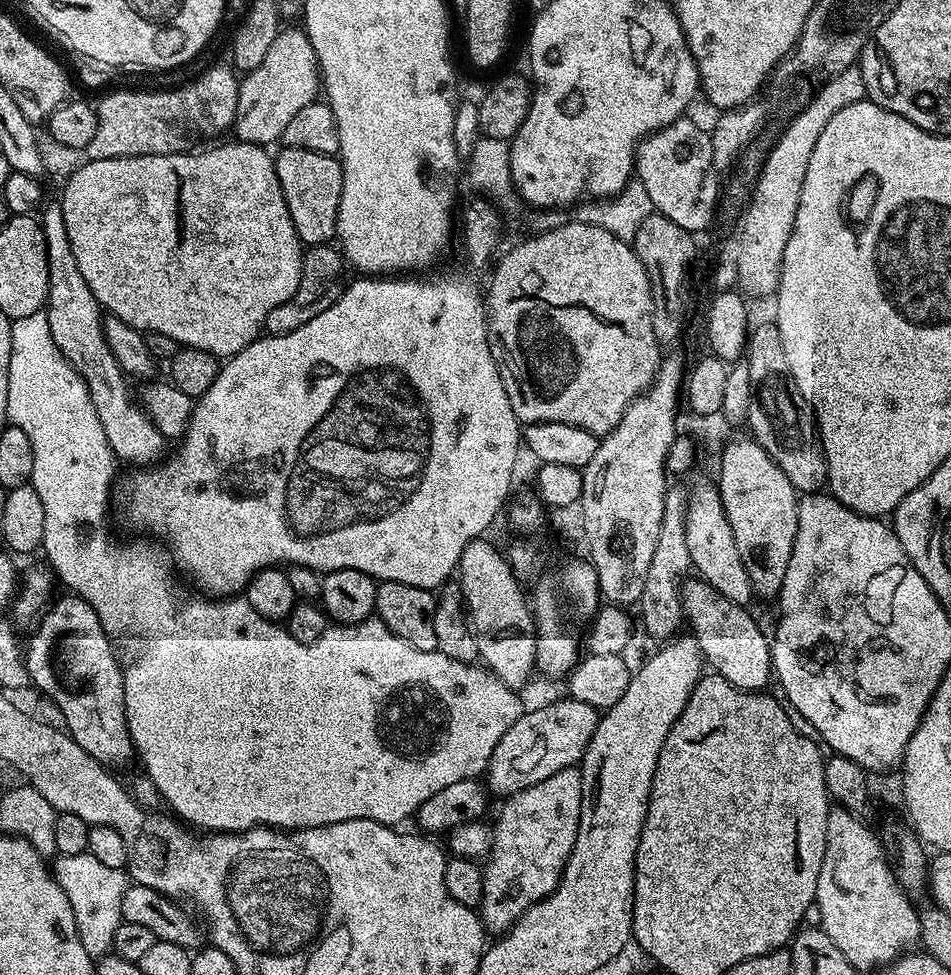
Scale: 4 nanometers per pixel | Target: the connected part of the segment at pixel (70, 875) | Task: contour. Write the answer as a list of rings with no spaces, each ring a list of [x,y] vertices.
[[[89,852],[57,855],[55,859],[56,861],[51,861],[50,871],[58,886],[62,886],[66,898],[70,898],[82,946],[88,948],[93,958],[99,958],[112,948],[114,926],[121,923],[119,906],[128,889],[130,877],[127,871],[98,862],[98,858]]]

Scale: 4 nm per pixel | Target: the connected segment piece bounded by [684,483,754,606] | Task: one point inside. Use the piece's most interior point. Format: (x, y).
(715, 559)

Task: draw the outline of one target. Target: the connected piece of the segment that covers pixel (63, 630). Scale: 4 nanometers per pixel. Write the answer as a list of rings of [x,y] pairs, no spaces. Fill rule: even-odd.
[[[57,595],[44,609],[38,623],[31,629],[32,637],[26,640],[24,664],[28,667],[29,681],[34,688],[36,684],[38,691],[45,692],[56,703],[56,708],[64,719],[63,727],[72,740],[78,742],[82,750],[86,750],[86,754],[105,766],[124,764],[128,759],[133,759],[134,749],[126,724],[124,674],[117,649],[102,630],[102,622],[98,622],[94,606],[90,606],[90,602],[78,595],[63,595]]]

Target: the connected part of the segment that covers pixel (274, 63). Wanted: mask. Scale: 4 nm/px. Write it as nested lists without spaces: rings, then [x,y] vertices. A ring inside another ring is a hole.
[[[300,26],[285,27],[278,38],[274,38],[262,66],[240,80],[235,139],[245,140],[247,144],[275,145],[282,130],[286,130],[288,123],[294,119],[294,114],[298,114],[302,106],[313,103],[321,88],[320,64],[316,60],[314,46],[310,46],[308,33]]]

